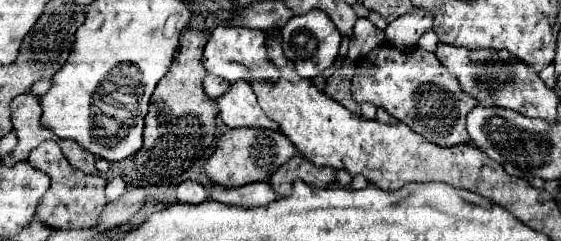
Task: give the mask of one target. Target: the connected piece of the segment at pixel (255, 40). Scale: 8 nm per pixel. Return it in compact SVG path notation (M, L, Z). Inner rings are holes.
M217 26L205 46L203 66L209 74L215 74L227 82L239 80L275 80L279 76L277 68L267 60L265 52L265 34L251 28L233 28L233 26Z

